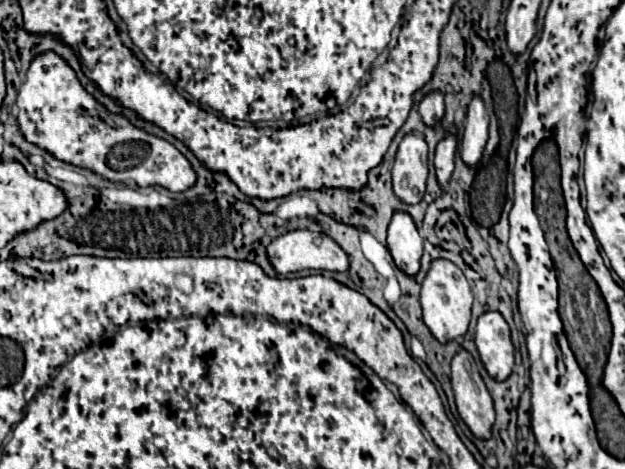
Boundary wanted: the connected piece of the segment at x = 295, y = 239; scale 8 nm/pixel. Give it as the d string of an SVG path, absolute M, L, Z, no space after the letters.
M294 230L286 232L272 246L268 246L268 260L272 262L274 270L278 274L290 274L300 270L330 270L330 272L344 272L348 270L348 256L346 252L328 236L322 232L310 232L310 230Z

